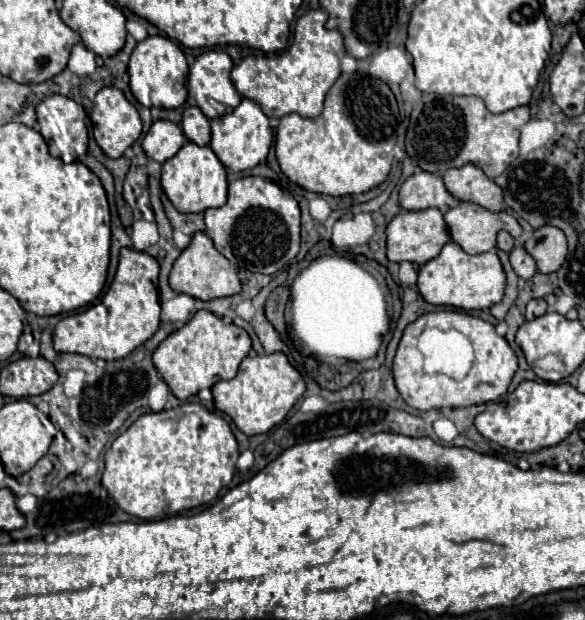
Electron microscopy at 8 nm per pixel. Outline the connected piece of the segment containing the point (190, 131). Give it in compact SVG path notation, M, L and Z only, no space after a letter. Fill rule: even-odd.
M186 106L182 118L182 132L188 140L196 142L198 146L210 144L210 120L196 106Z

